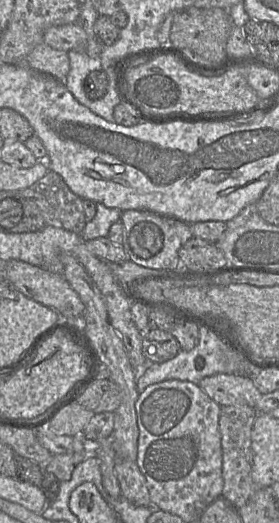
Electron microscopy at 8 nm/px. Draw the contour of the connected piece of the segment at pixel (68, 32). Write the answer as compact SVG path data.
M78 23L51 26L44 32L44 42L50 47L68 52L85 51L90 58L101 57L104 45L98 38L88 38Z

